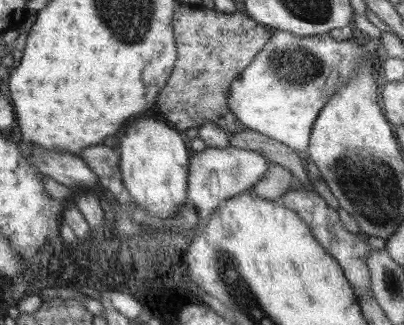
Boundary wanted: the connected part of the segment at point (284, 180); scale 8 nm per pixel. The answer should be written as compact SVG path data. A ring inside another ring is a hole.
M270 164L266 173L248 192L257 193L261 198L276 201L291 189L293 173L278 164Z

